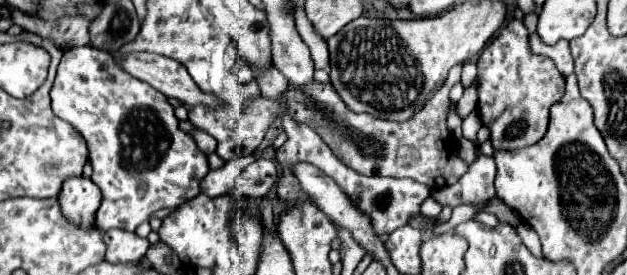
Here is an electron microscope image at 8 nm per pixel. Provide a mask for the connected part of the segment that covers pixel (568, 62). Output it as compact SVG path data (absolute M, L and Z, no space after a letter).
M531 34L529 36L529 48L535 52L535 54L541 54L541 56L547 56L555 62L557 70L563 74L563 76L569 76L573 72L573 56L571 56L571 50L569 50L569 42L561 42L561 44L553 44L553 46L547 46L547 44L541 44L541 38L537 38L537 34Z

